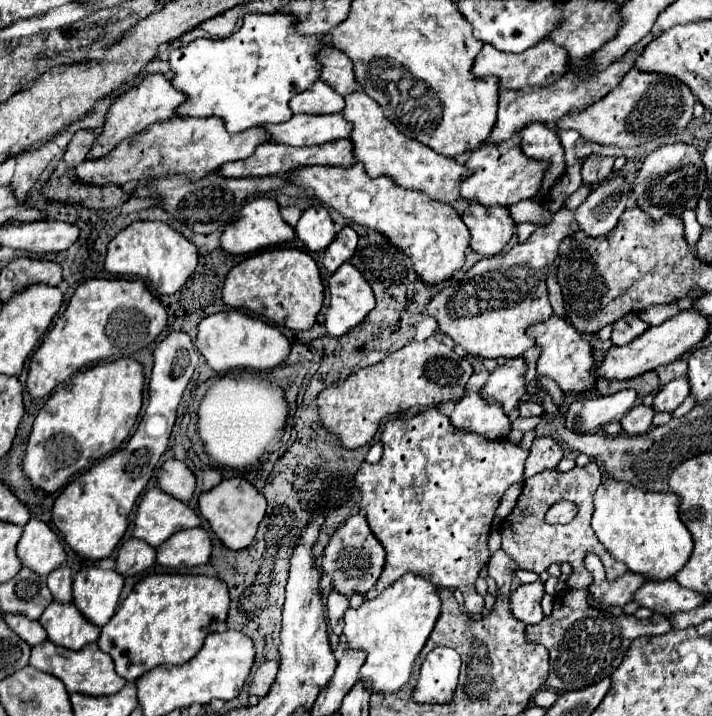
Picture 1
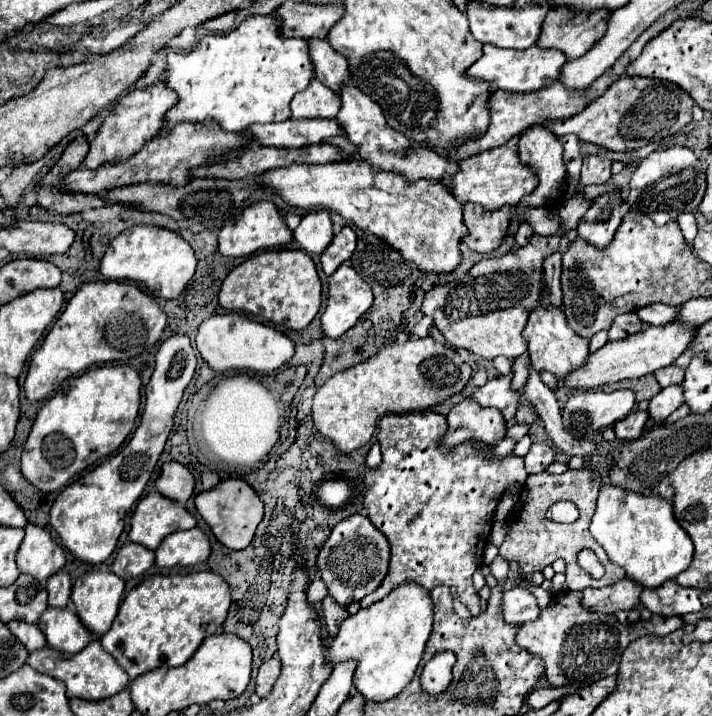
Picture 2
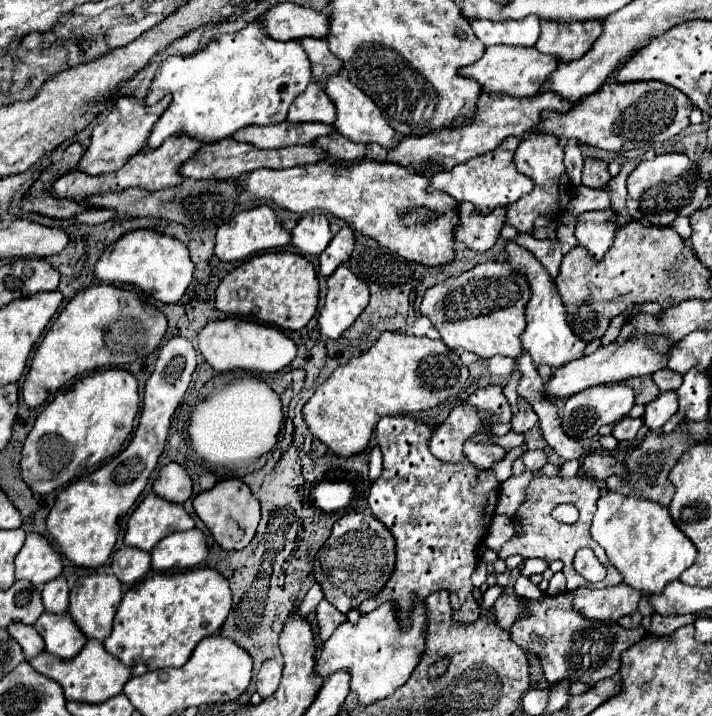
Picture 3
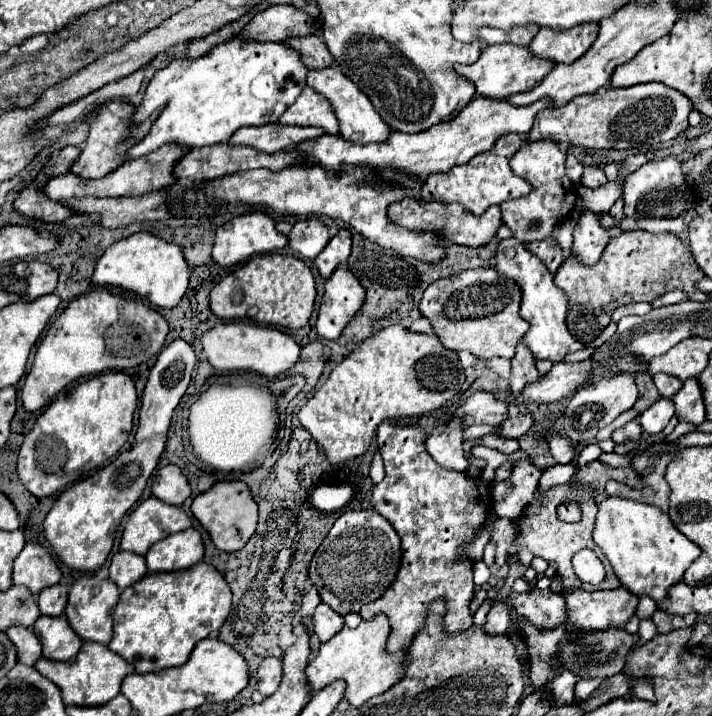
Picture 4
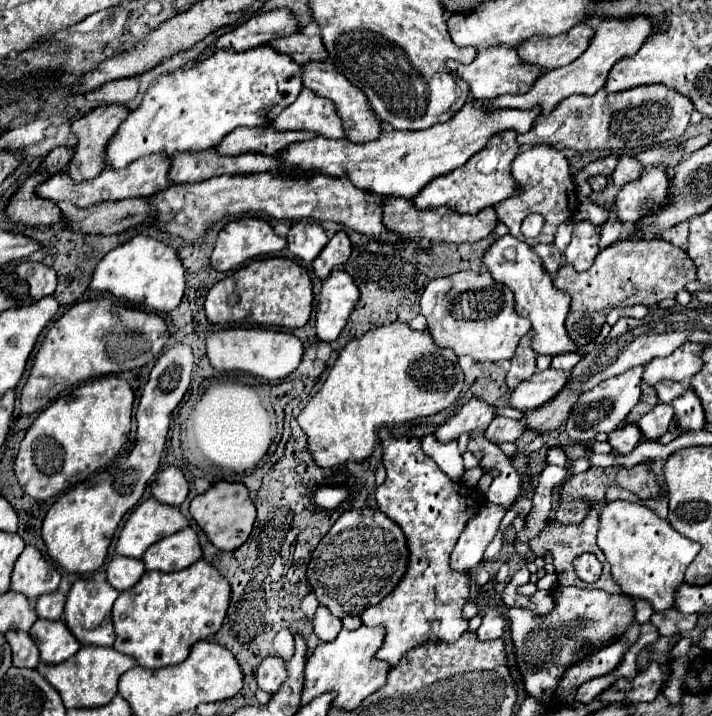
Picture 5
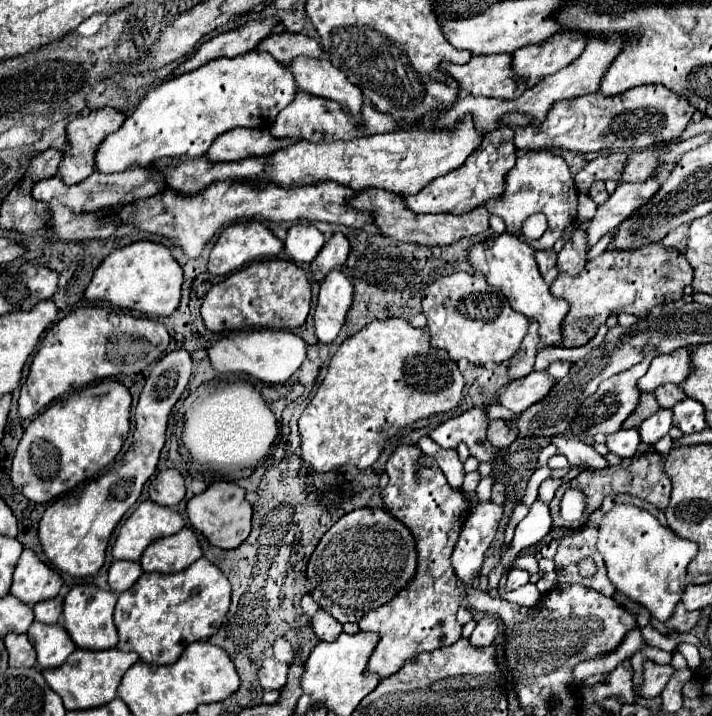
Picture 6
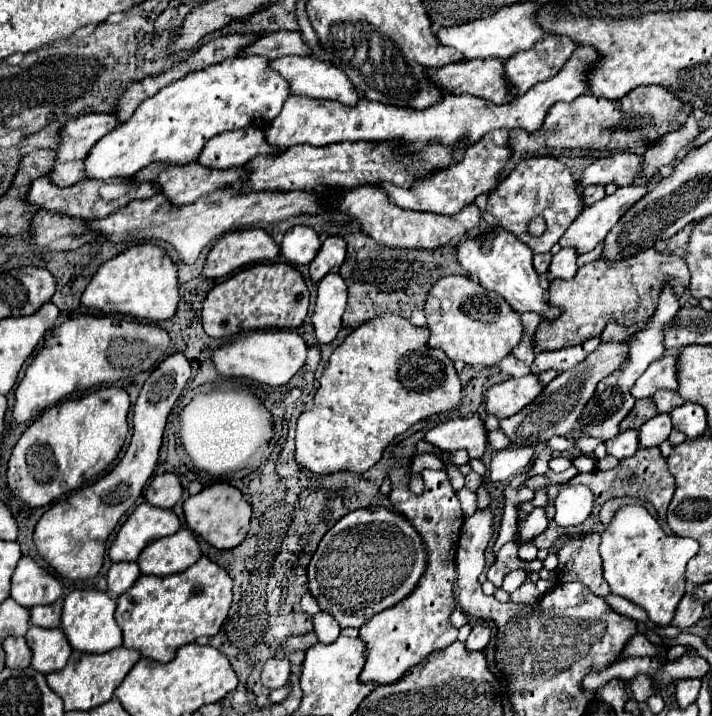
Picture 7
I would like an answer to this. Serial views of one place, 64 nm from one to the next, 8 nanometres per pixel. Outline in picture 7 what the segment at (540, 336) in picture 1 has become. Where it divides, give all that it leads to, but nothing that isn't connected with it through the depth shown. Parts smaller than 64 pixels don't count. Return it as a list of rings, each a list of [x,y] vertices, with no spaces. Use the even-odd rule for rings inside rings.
[[[496,228],[488,234],[478,234],[476,238],[462,238],[458,242],[458,260],[462,268],[484,288],[504,296],[518,314],[536,312],[546,320],[554,320],[560,316],[560,308],[552,306],[546,300],[546,290],[538,282],[538,272],[532,266],[532,256],[532,250],[504,228]]]

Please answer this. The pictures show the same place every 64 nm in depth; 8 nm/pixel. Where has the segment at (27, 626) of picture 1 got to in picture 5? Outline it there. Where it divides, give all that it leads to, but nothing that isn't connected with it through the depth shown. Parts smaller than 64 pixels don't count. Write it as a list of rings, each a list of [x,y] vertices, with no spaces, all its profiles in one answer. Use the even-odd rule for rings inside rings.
[[[10,630],[10,632],[6,632],[6,640],[12,646],[14,666],[24,666],[24,668],[36,668],[38,666],[40,652],[38,652],[38,646],[30,638],[28,632],[24,632],[24,630]]]

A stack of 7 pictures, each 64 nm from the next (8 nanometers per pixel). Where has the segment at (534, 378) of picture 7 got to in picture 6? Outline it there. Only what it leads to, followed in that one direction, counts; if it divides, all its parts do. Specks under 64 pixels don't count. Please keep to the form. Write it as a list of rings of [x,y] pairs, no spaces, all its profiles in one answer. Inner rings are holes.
[[[530,372],[526,378],[510,382],[498,394],[498,402],[516,414],[522,414],[526,408],[544,398],[554,388],[554,382],[558,380],[554,380],[548,372]]]

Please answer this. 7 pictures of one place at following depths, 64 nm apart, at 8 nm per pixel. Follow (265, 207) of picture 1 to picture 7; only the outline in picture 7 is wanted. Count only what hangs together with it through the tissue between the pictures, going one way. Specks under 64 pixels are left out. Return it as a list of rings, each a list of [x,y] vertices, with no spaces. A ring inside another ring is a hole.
[[[246,228],[226,232],[210,250],[204,266],[206,278],[224,278],[240,268],[258,262],[272,262],[280,254],[280,246],[262,228]]]

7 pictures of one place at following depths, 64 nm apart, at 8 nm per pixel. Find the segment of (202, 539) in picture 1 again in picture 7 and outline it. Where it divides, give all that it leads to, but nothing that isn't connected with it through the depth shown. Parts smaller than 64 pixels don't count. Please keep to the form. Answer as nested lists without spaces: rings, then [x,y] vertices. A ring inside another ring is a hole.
[[[182,528],[172,536],[158,538],[148,544],[138,558],[138,566],[142,574],[168,576],[190,568],[200,556],[202,552],[194,534]]]

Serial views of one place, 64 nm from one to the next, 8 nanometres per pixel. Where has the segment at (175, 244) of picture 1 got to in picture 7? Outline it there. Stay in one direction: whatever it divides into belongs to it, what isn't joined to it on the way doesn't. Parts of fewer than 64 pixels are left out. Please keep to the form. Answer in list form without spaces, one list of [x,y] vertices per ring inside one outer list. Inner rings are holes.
[[[154,244],[130,246],[118,256],[106,260],[92,276],[82,294],[82,304],[102,314],[122,314],[134,320],[162,322],[174,316],[178,306],[178,268],[168,252]]]

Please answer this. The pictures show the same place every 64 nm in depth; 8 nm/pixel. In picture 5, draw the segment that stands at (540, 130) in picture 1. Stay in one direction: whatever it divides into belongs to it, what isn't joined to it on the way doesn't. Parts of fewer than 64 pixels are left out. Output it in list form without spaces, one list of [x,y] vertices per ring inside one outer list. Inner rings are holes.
[[[536,144],[530,146],[526,150],[522,150],[514,162],[512,162],[512,176],[514,180],[518,180],[522,184],[522,192],[518,196],[512,196],[508,200],[502,200],[500,204],[496,204],[496,212],[498,212],[498,220],[504,222],[510,228],[510,234],[522,242],[528,242],[530,246],[534,244],[550,244],[554,242],[554,234],[556,228],[566,222],[576,206],[578,206],[578,198],[576,198],[576,188],[574,188],[574,178],[570,174],[568,168],[568,160],[562,154],[562,150],[558,150],[556,146],[550,144]],[[528,214],[542,214],[544,216],[544,228],[536,238],[524,238],[520,232],[520,224]]]

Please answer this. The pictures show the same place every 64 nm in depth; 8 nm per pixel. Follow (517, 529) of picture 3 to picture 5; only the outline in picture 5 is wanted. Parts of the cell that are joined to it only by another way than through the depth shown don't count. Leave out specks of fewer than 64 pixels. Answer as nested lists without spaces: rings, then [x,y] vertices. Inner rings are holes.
[[[594,508],[588,510],[586,518],[584,518],[580,524],[560,524],[560,522],[556,522],[556,520],[548,520],[546,524],[548,524],[548,526],[546,526],[546,528],[536,536],[536,538],[532,538],[532,540],[528,542],[528,546],[530,546],[530,550],[532,550],[536,556],[552,554],[552,558],[554,558],[554,568],[556,568],[556,576],[558,576],[558,582],[560,582],[562,586],[598,588],[598,590],[604,590],[604,592],[608,592],[608,594],[620,592],[618,584],[614,584],[614,578],[610,576],[610,564],[606,562],[602,550],[600,550],[598,544],[596,544],[598,512],[596,512]],[[582,552],[592,552],[592,554],[596,554],[598,560],[604,564],[604,572],[602,572],[602,576],[600,576],[600,580],[598,580],[596,584],[586,584],[586,582],[582,582],[582,580],[576,576],[576,572],[574,572],[574,564],[572,564],[572,560],[574,560],[578,554],[582,554]]]

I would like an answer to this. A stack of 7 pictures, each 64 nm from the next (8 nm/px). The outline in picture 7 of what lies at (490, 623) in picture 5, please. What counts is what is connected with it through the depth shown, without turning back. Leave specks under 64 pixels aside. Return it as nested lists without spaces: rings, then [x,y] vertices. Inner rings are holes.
[[[476,624],[466,640],[466,648],[472,652],[472,650],[484,650],[486,644],[490,642],[490,636],[492,636],[492,630],[488,626],[482,626],[482,624]]]

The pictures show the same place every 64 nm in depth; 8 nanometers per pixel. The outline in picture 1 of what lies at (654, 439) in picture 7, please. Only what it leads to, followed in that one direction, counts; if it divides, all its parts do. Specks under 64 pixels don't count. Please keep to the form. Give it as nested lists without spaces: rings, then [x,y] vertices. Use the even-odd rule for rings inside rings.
[[[680,376],[678,380],[672,380],[662,388],[662,392],[654,400],[656,412],[674,412],[690,394],[690,384],[686,384],[686,376]]]

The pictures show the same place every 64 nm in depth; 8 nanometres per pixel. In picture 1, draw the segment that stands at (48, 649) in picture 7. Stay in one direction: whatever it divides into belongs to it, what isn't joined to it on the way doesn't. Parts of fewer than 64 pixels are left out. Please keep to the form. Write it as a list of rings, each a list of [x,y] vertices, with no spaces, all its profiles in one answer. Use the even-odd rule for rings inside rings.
[[[56,600],[48,604],[40,624],[48,632],[50,642],[70,650],[80,650],[100,636],[100,628],[90,624],[74,604],[56,604]]]

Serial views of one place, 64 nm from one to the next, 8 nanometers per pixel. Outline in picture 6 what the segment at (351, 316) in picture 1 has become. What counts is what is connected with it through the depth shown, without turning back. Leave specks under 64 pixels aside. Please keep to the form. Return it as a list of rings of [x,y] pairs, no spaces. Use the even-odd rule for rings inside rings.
[[[332,270],[324,278],[314,312],[316,336],[322,344],[330,344],[336,340],[344,324],[346,312],[352,306],[352,296],[354,296],[354,286],[340,270]]]

